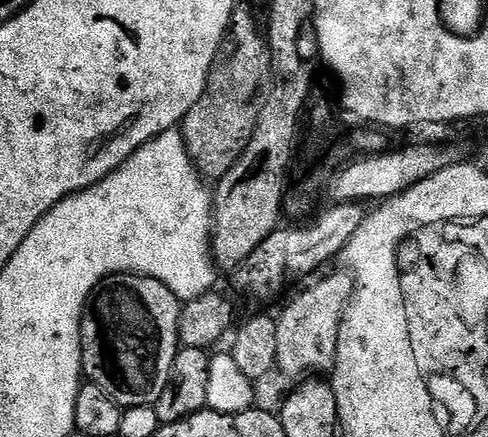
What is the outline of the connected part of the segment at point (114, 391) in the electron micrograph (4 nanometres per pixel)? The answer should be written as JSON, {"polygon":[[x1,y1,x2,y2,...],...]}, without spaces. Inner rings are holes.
{"polygon":[[121,272,112,275,93,290,84,307,84,317,80,323,80,349,84,363,83,375,91,383,102,386,110,398,120,403,121,408,155,405,162,398,162,390,172,377,174,358,180,351,180,313,182,301,165,284,154,277]]}

